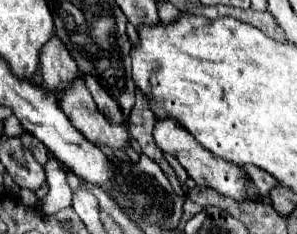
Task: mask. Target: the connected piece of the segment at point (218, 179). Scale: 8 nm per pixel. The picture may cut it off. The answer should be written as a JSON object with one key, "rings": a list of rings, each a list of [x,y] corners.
{"rings":[[[165,118],[165,122],[157,122],[155,120],[155,128],[153,128],[153,140],[157,144],[157,148],[161,148],[161,152],[169,152],[173,154],[181,166],[187,170],[187,174],[199,184],[199,186],[209,186],[213,190],[217,190],[223,196],[229,196],[237,202],[249,200],[245,194],[245,186],[247,186],[247,178],[245,178],[245,170],[241,170],[241,166],[233,166],[229,162],[225,162],[223,158],[213,158],[213,154],[209,154],[209,150],[205,150],[203,146],[197,146],[197,142],[193,142],[191,134],[181,130],[177,126],[177,122],[169,122],[169,118]]]}

